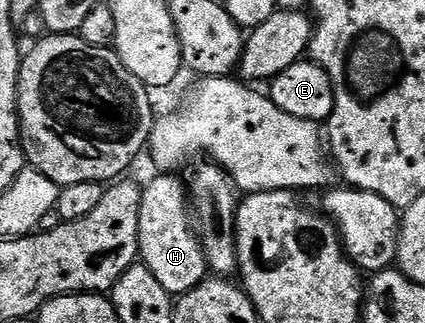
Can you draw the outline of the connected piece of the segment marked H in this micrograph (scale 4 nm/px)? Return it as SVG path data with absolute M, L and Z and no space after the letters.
M174 173L160 174L151 184L143 186L139 217L139 258L142 265L157 276L161 288L172 296L197 288L209 274L207 257L203 254L189 209L189 190L181 178Z

